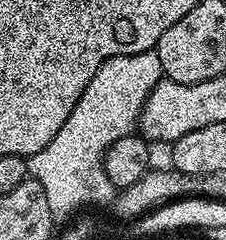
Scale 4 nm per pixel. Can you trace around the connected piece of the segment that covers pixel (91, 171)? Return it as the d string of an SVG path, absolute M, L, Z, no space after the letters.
M158 51L121 54L109 58L99 67L97 74L93 74L89 86L85 86L81 98L77 98L77 106L73 106L73 114L65 118L65 126L57 130L53 142L49 142L49 146L45 146L37 154L26 157L30 179L41 182L41 190L45 190L49 210L56 221L63 220L66 216L89 207L90 204L110 205L114 201L117 190L113 182L109 182L109 174L105 174L103 156L109 150L109 146L117 142L117 138L125 138L136 131L143 104L149 98L153 86L157 86L157 82L161 79L164 79L164 75Z

